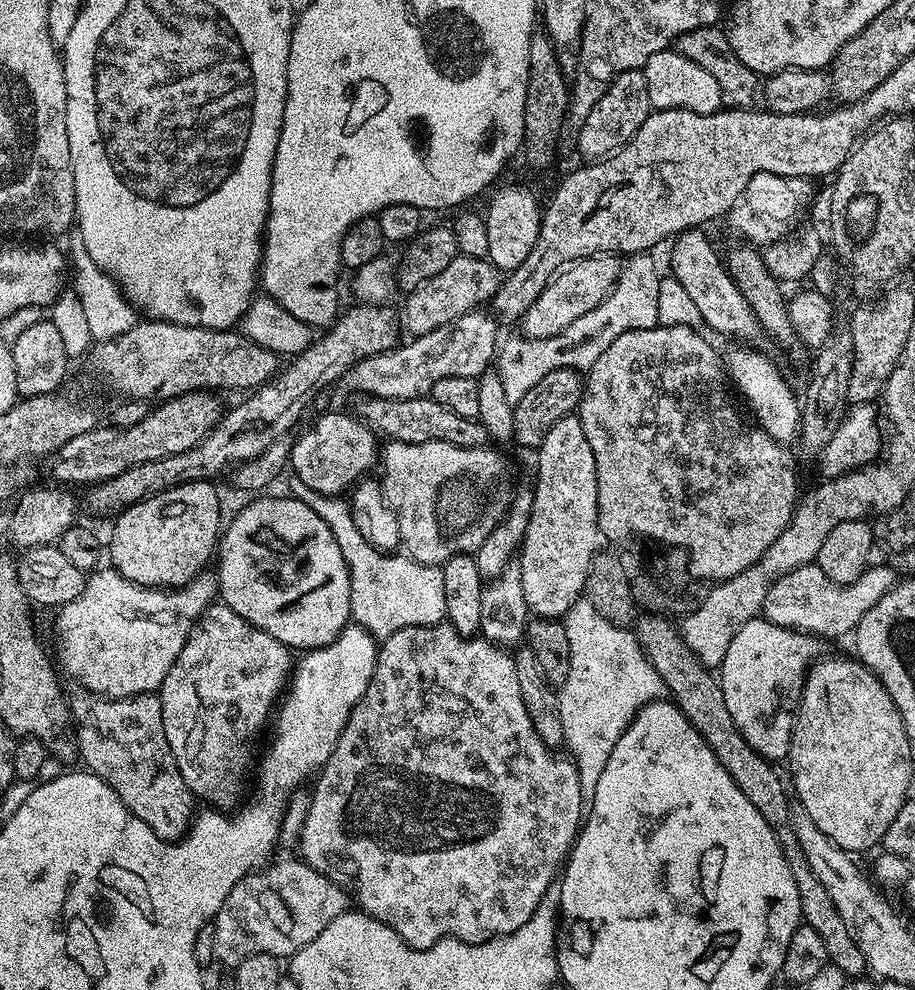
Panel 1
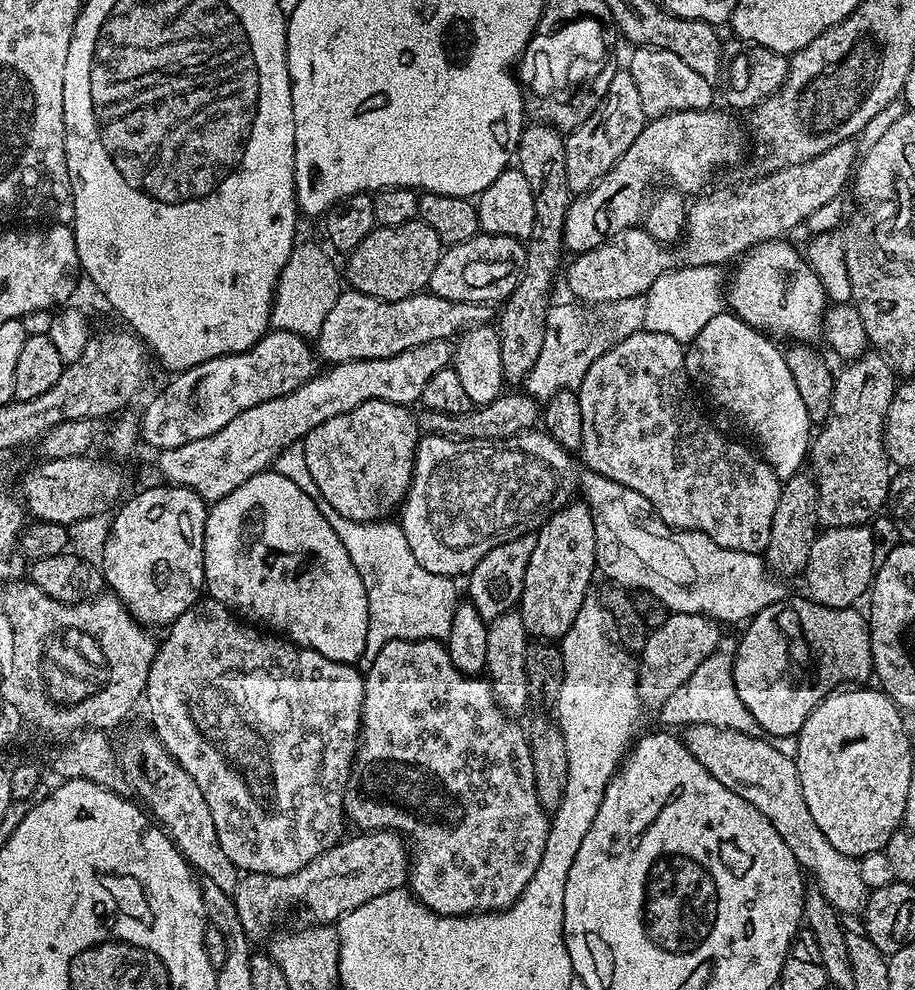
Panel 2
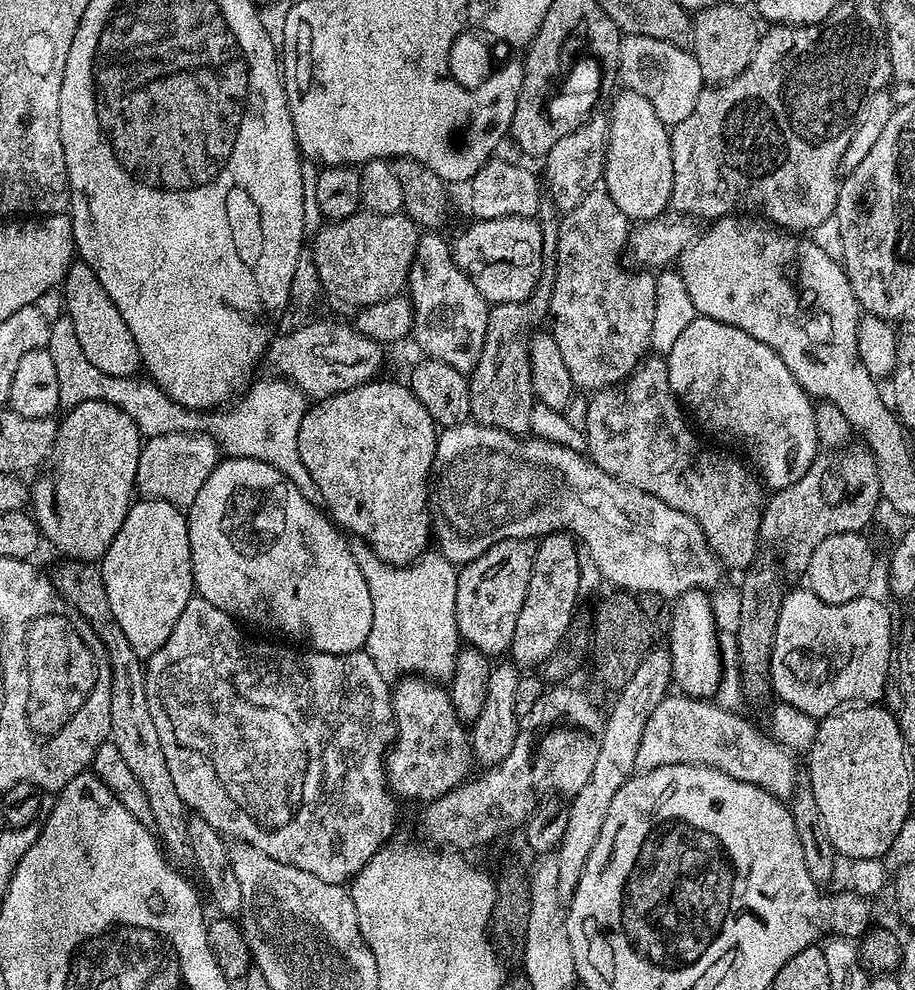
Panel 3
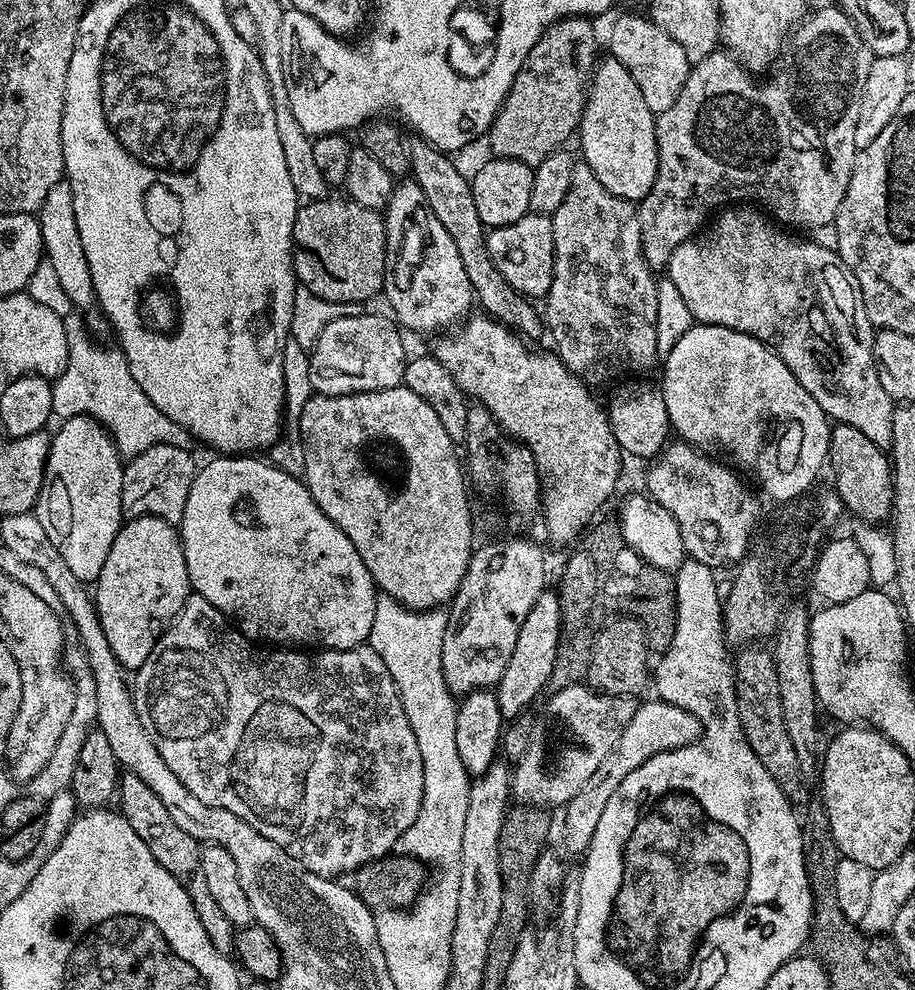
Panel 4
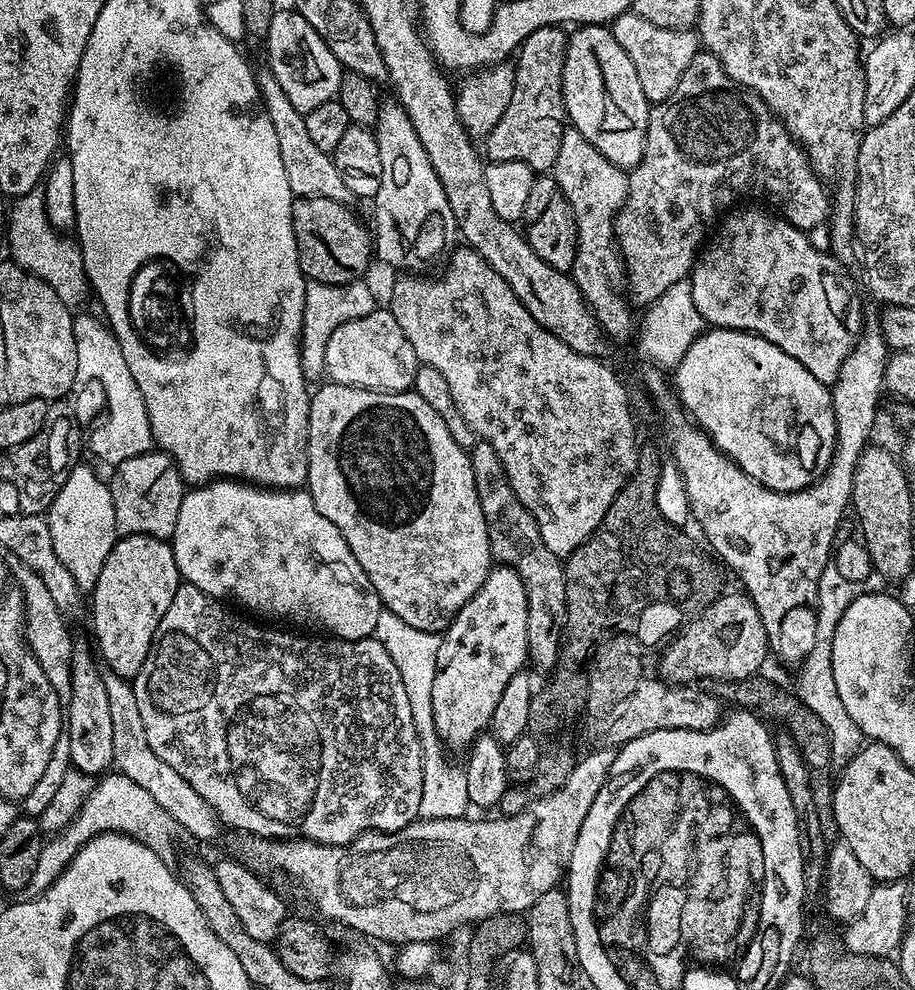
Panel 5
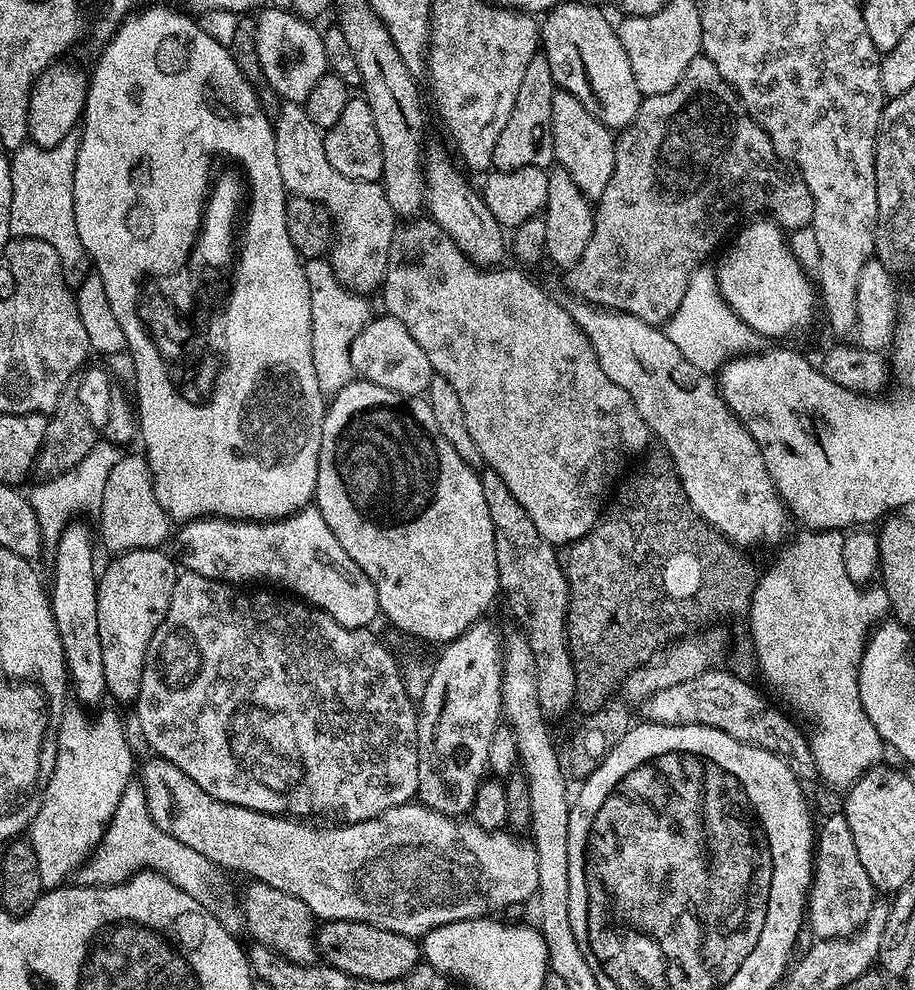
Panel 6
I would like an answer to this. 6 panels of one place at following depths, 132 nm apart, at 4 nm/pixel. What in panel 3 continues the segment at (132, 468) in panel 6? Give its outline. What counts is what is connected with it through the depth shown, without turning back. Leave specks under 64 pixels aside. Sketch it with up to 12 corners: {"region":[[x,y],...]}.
{"region":[[199,432],[147,437],[135,491],[186,510],[221,459]]}

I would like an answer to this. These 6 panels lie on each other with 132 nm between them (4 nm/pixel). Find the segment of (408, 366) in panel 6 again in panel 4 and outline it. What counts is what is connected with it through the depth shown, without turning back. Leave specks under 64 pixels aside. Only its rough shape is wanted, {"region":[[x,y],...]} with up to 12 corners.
{"region":[[340,316],[310,349],[313,393],[401,387],[401,329]]}

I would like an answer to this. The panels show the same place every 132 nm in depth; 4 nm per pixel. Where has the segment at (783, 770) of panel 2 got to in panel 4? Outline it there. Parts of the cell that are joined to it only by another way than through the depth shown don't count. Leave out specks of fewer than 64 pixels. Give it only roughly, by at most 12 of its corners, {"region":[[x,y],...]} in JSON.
{"region":[[659,698],[637,703],[606,762],[563,809],[583,853],[610,794],[654,754],[693,744],[698,718]]}

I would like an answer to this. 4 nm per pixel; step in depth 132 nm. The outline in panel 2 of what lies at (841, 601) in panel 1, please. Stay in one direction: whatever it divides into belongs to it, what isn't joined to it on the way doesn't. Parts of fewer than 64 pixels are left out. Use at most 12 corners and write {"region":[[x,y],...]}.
{"region":[[581,471],[599,575],[669,613],[747,622],[785,599],[759,552],[672,528]]}

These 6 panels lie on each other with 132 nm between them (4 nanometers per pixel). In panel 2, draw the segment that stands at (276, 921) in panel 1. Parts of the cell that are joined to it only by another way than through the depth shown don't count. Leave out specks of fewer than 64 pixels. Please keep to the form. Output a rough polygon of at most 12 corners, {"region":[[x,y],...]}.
{"region":[[364,830],[289,876],[241,875],[253,938],[284,904],[336,922],[410,880],[398,832]]}

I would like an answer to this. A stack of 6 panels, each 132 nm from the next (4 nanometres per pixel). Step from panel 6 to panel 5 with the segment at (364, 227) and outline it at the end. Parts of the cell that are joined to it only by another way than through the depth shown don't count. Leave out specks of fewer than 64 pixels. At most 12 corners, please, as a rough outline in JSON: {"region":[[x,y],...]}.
{"region":[[271,68],[256,72],[293,197],[353,194]]}

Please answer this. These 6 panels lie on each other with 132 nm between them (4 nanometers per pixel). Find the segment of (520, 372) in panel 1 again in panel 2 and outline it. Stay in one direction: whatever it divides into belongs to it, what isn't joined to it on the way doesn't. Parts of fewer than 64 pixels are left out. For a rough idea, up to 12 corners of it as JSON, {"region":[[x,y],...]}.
{"region":[[644,296],[549,307],[524,381],[538,402],[644,328]]}

